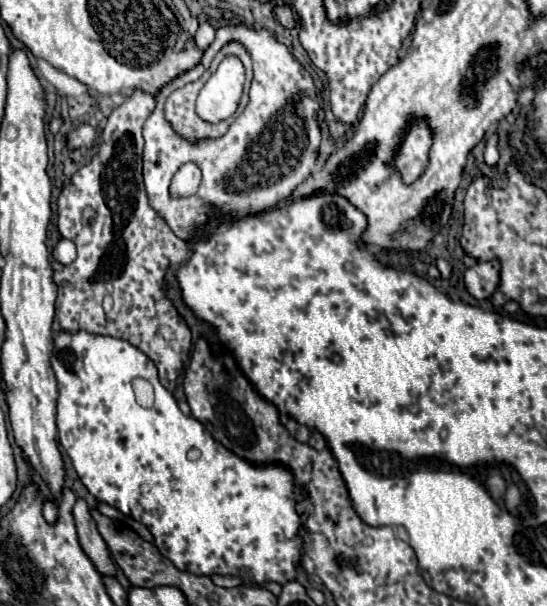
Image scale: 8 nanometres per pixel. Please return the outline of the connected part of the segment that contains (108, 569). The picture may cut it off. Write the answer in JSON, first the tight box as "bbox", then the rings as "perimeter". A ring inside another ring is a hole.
{"bbox":[72,498,116,574],"perimeter":[[[84,498],[76,500],[72,514],[74,514],[80,546],[86,552],[86,556],[94,562],[94,566],[98,568],[100,574],[116,574],[114,564],[110,560],[110,552],[108,552],[108,548],[106,548],[106,544],[96,528],[96,522],[94,522]]]}

